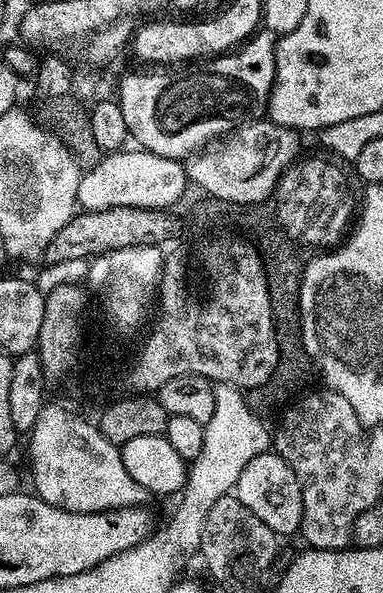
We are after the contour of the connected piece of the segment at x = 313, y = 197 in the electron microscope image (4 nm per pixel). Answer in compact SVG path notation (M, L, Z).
M309 157L306 161L298 159L277 180L275 202L277 221L281 224L278 226L289 234L291 240L310 250L313 248L313 251L329 251L342 244L355 217L355 201L353 205L349 181L340 169L342 166L337 165L321 157Z

